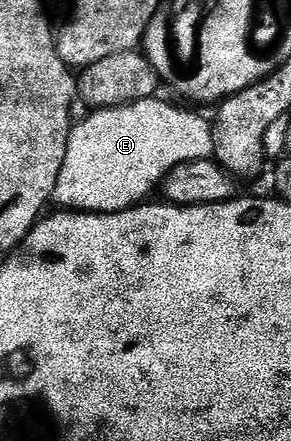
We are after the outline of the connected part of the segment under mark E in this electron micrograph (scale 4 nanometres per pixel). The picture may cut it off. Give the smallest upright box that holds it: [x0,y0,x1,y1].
[52,95,214,213]

